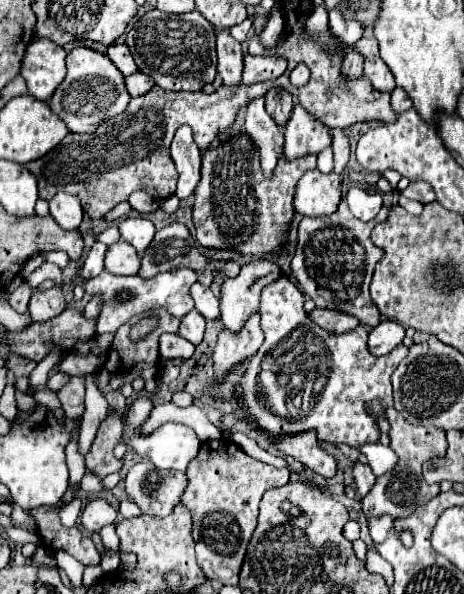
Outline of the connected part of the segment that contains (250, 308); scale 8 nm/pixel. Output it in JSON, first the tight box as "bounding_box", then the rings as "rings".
{"bounding_box":[221,258,281,330],"rings":[[[255,258],[241,266],[239,276],[225,278],[221,284],[221,322],[225,328],[239,330],[253,314],[259,310],[261,288],[277,280],[281,274],[279,266],[265,258]]]}

